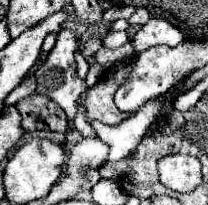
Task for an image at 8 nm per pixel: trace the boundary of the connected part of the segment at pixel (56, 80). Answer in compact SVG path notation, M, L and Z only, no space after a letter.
M61 30L55 48L49 52L43 66L35 72L37 94L43 94L57 102L65 112L69 122L75 118L77 98L87 90L85 82L77 76L77 36L71 30Z

